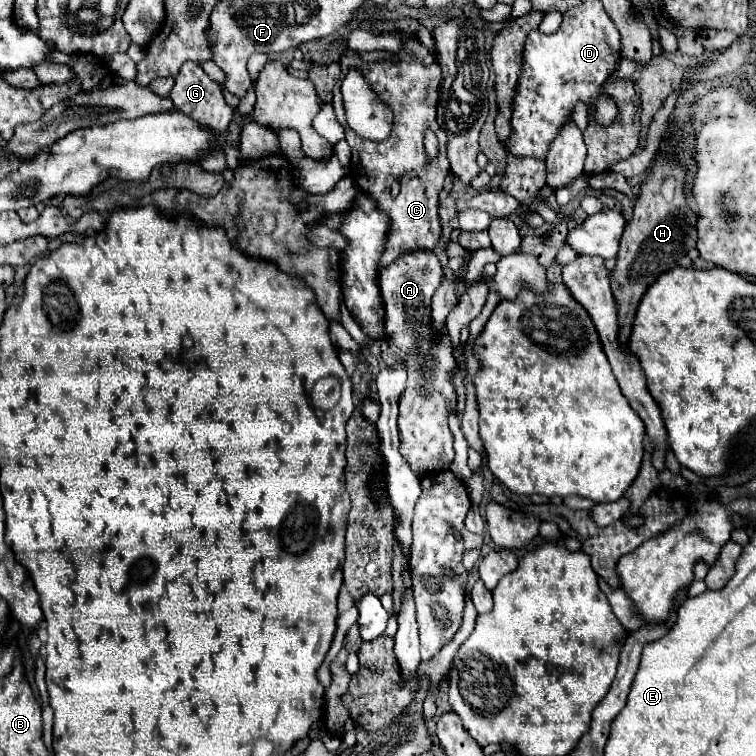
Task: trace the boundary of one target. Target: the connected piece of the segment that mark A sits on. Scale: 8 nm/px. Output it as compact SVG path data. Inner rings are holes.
M419 251L413 255L401 257L399 261L387 265L379 273L379 287L381 287L383 307L385 307L385 337L381 339L381 359L385 361L387 367L403 365L407 369L407 387L399 397L397 425L399 425L399 437L401 437L399 451L415 473L447 471L455 457L453 433L449 429L449 413L457 413L457 393L451 381L451 371L457 367L457 363L453 357L453 347L451 347L447 327L441 329L441 335L433 337L431 315L429 315L431 297L441 283L443 283L443 267L433 251Z

